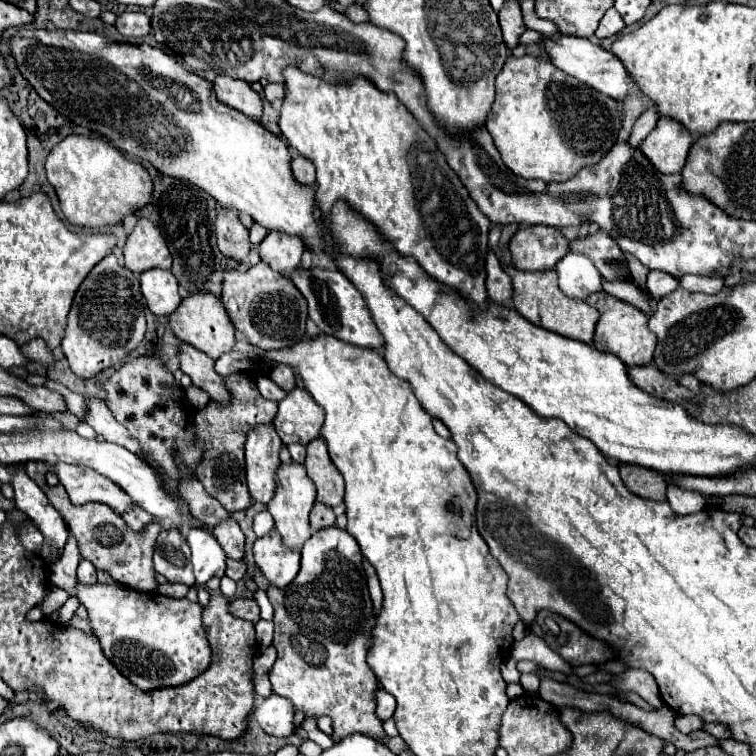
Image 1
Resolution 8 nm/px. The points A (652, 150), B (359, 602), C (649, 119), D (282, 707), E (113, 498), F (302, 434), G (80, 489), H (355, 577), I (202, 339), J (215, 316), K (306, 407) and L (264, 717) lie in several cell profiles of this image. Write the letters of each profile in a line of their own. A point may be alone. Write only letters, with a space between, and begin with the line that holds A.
A
B H
C
D L
E G
F K
I J

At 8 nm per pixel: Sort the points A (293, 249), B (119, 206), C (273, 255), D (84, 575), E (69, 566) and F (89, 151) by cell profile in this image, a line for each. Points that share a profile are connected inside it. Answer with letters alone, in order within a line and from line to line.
A C
B F
D
E

